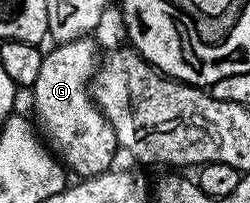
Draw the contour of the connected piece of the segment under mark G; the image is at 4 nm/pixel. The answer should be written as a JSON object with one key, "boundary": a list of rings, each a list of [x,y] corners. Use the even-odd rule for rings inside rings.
{"boundary":[[[83,36],[47,49],[42,58],[42,67],[38,70],[38,82],[34,82],[30,89],[32,104],[40,119],[39,131],[48,135],[63,167],[69,173],[77,172],[80,178],[109,171],[113,167],[112,159],[118,153],[114,126],[110,126],[107,118],[100,113],[90,91],[93,76],[102,59],[102,51],[94,41],[92,36]]]}

